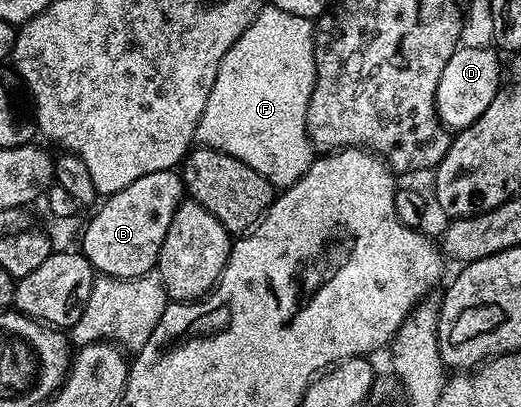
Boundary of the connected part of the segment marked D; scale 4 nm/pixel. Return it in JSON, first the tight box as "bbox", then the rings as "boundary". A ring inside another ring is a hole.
{"bbox":[434,46,503,130],"boundary":[[[460,46],[452,58],[448,58],[448,66],[444,66],[444,74],[440,74],[434,99],[438,118],[447,129],[461,130],[472,126],[472,122],[476,122],[476,118],[480,118],[480,114],[492,106],[492,98],[496,98],[498,89],[503,87],[502,64],[497,56],[499,53],[490,48]]]}

